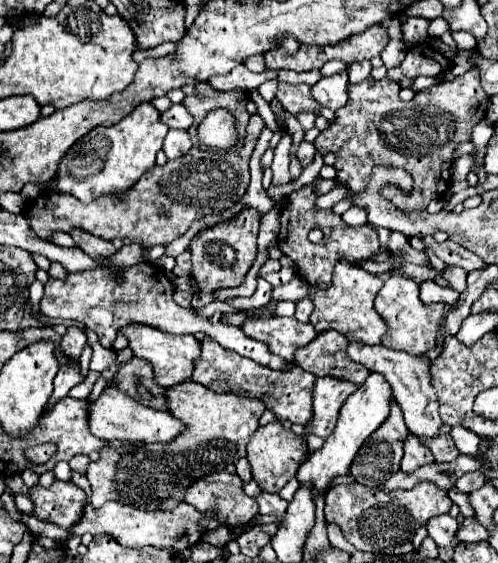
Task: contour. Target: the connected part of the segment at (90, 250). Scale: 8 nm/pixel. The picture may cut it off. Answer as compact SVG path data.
M71 230L69 234L71 234L73 242L93 258L103 258L103 256L115 254L115 246L111 242L107 242L103 238L97 238L97 236L93 236L85 230Z

